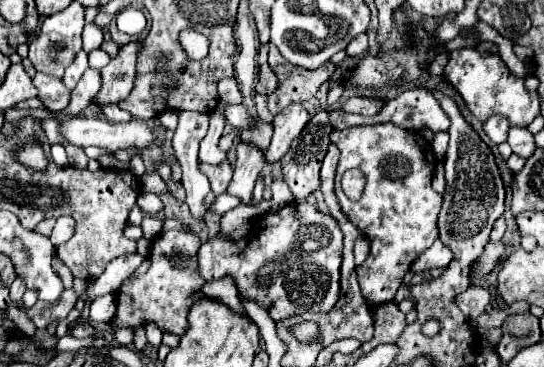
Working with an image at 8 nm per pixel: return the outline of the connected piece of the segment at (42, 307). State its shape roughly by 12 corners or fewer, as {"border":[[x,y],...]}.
{"border":[[74,289],[62,293],[54,305],[36,301],[34,307],[18,303],[38,329],[66,319],[78,301]]}

